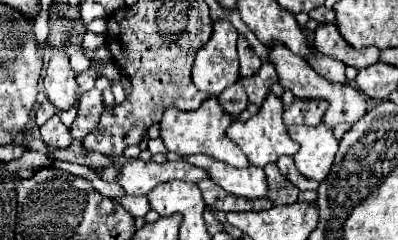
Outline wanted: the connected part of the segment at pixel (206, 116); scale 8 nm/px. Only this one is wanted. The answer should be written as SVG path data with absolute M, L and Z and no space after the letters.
M210 96L206 102L202 102L202 106L198 110L192 110L192 112L176 110L172 106L166 108L162 118L160 118L160 138L170 152L178 152L182 156L208 154L208 156L220 158L222 162L228 162L232 166L244 168L244 166L248 166L248 160L244 158L244 152L224 134L224 130L230 124L232 124L232 118L228 118L228 114L224 114L224 110L220 110L220 104L216 102L216 96Z

